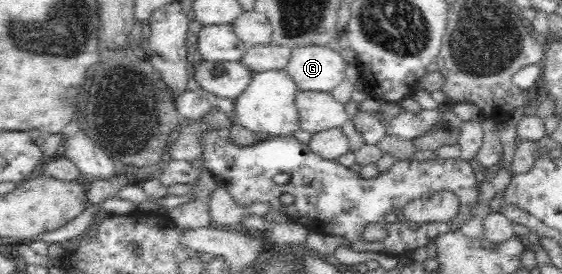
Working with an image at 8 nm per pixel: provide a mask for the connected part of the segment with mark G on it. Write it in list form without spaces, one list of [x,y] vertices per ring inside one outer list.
[[[309,45],[301,48],[292,48],[290,51],[291,58],[284,69],[292,76],[301,91],[329,93],[345,78],[348,63],[339,53],[339,50],[331,49],[327,45]]]

